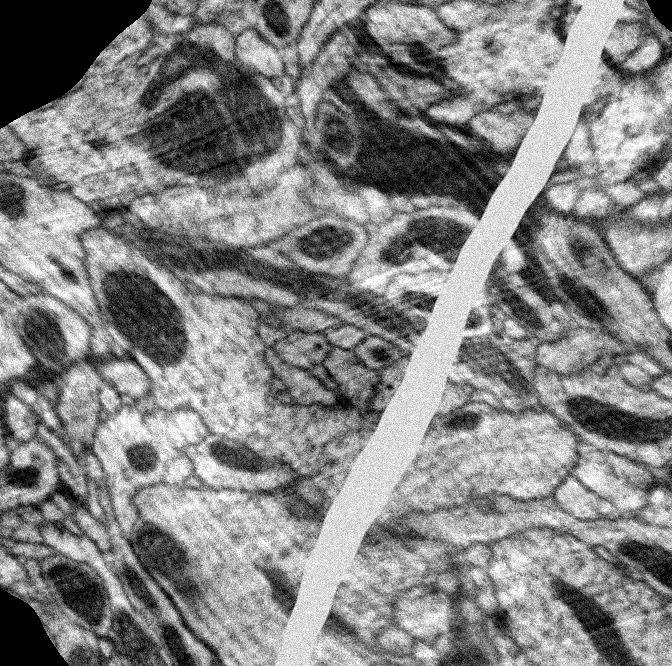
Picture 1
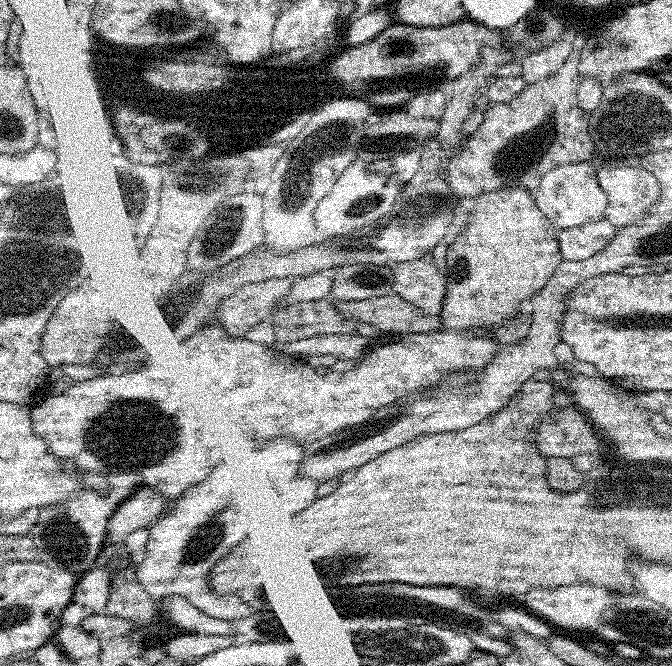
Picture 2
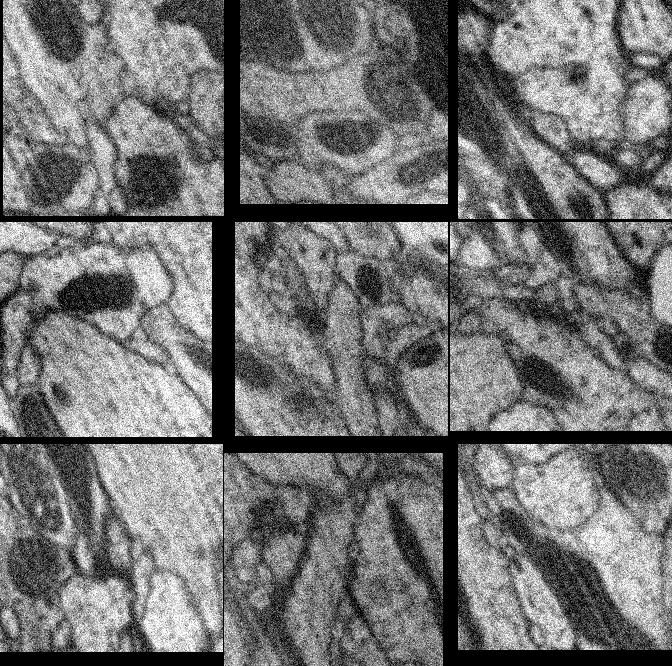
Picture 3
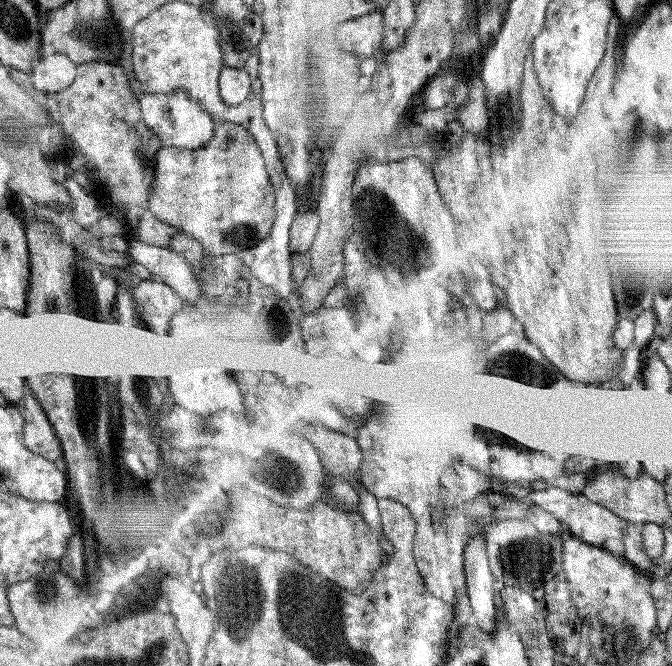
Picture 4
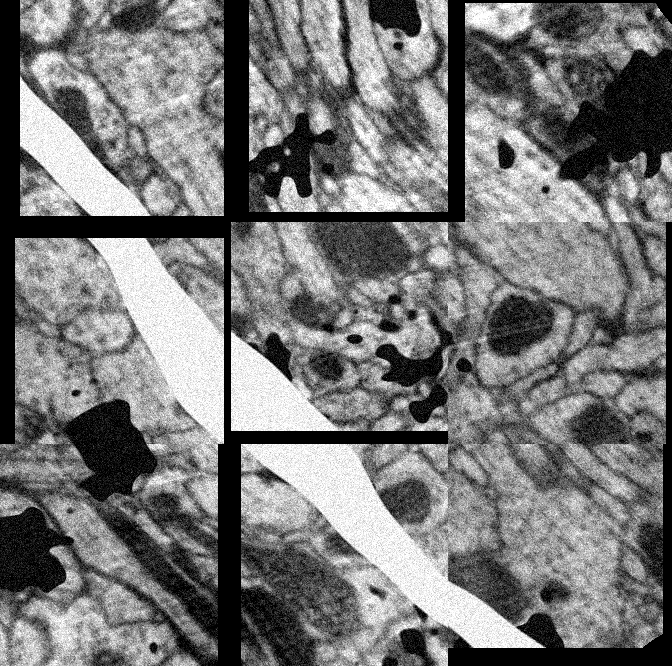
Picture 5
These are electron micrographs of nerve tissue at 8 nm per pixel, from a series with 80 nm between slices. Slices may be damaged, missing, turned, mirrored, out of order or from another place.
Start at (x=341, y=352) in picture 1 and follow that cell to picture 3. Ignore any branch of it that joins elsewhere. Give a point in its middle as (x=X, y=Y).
(x=342, y=330)

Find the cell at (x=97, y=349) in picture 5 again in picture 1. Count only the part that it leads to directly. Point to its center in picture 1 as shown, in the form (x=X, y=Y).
(x=603, y=472)

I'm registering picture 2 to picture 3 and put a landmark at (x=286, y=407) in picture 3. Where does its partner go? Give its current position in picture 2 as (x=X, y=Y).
(x=458, y=389)

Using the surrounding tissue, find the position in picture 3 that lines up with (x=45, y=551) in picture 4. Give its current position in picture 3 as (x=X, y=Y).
(x=509, y=21)

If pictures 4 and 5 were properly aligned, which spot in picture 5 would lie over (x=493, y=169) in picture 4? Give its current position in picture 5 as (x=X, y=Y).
(x=407, y=138)

